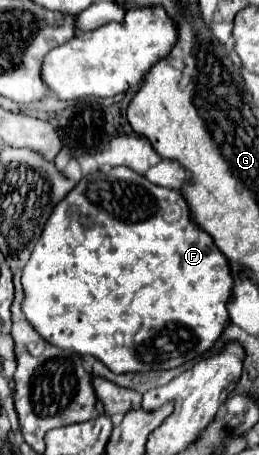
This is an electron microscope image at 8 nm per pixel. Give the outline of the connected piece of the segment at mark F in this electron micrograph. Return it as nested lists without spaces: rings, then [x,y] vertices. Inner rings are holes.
[[[117,166],[109,168],[107,172],[91,172],[79,180],[79,184],[55,206],[51,212],[43,234],[37,242],[37,246],[31,252],[31,258],[23,270],[23,290],[25,290],[25,300],[23,300],[23,314],[25,318],[35,326],[35,330],[53,346],[61,350],[69,350],[81,356],[93,356],[101,360],[111,372],[115,374],[127,374],[127,372],[151,372],[151,370],[171,370],[177,366],[183,366],[187,362],[197,360],[197,354],[205,354],[211,350],[211,346],[221,338],[223,328],[229,324],[229,312],[227,304],[233,296],[233,276],[229,268],[229,260],[217,250],[213,244],[211,236],[205,234],[203,230],[195,228],[195,224],[189,218],[189,210],[181,196],[175,190],[157,186],[147,182],[141,174],[133,172],[127,166]],[[165,206],[177,208],[165,218]]]

